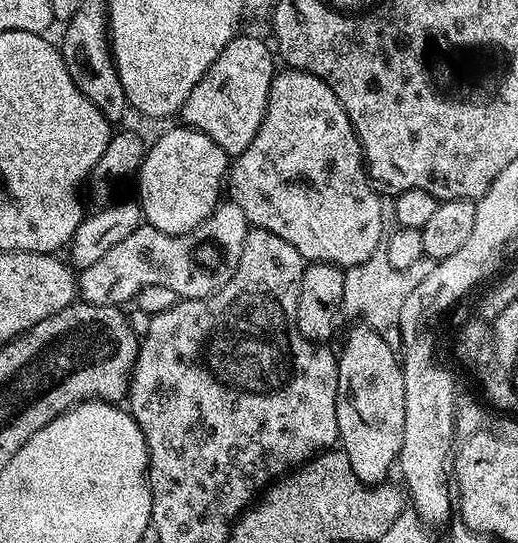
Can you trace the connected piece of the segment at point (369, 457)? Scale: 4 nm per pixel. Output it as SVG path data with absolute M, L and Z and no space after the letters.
M357 322L354 325L354 328L346 334L345 345L342 346L341 352L339 348L339 355L337 356L337 435L340 451L347 454L347 462L351 462L351 470L355 470L355 478L359 478L363 483L372 486L382 483L388 477L385 475L392 468L394 471L395 465L398 463L403 446L403 426L405 425L405 387L403 386L403 370L398 353L387 346L387 342L383 342L383 338L379 338L379 334L375 330L371 330L368 324Z

